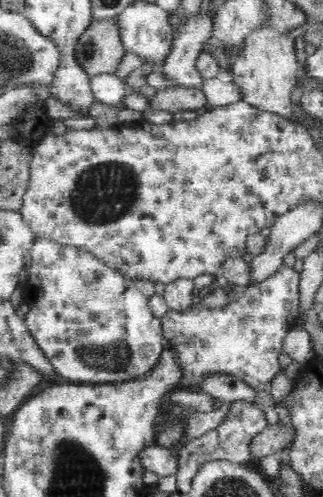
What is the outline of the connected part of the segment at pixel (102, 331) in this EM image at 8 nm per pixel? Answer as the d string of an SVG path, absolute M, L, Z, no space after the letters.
M35 236L30 249L30 268L28 270L30 290L26 294L26 302L30 304L30 312L26 315L25 323L29 332L34 336L37 344L46 357L53 362L57 374L64 380L77 384L98 384L98 383L126 383L134 381L152 373L161 362L165 347L163 346L163 329L161 320L154 317L147 298L142 291L136 287L136 281L122 276L117 270L110 268L104 261L98 260L91 252L84 247L74 245L63 245L59 242Z

